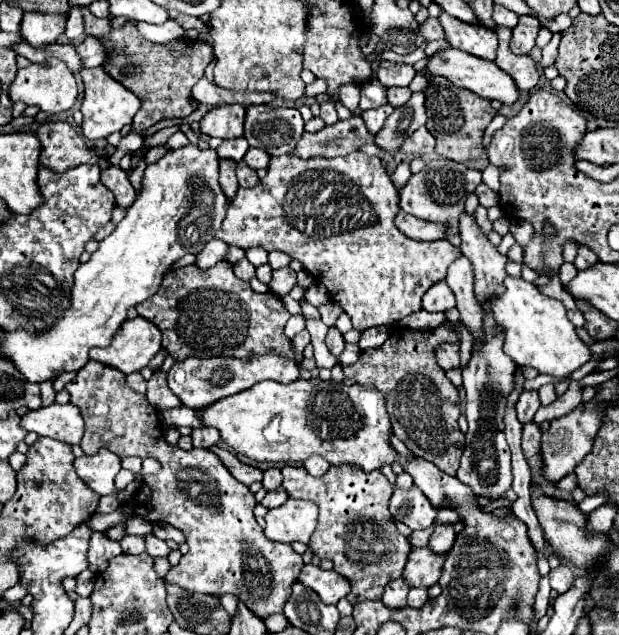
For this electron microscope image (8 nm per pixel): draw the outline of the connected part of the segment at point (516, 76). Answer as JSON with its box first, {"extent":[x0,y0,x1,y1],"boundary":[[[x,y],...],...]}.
{"extent":[496,27,540,91],"boundary":[[[498,27],[496,29],[498,39],[500,39],[500,47],[497,49],[496,65],[506,71],[518,85],[518,89],[522,91],[532,91],[540,79],[540,71],[538,65],[532,57],[524,55],[514,55],[508,47],[508,41],[512,37],[512,31],[506,27]]]}

